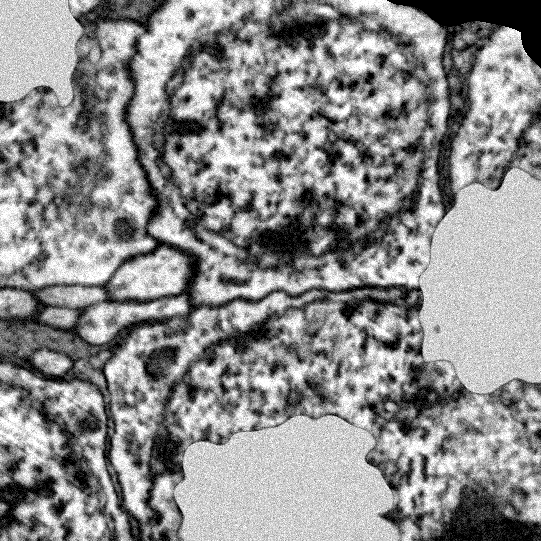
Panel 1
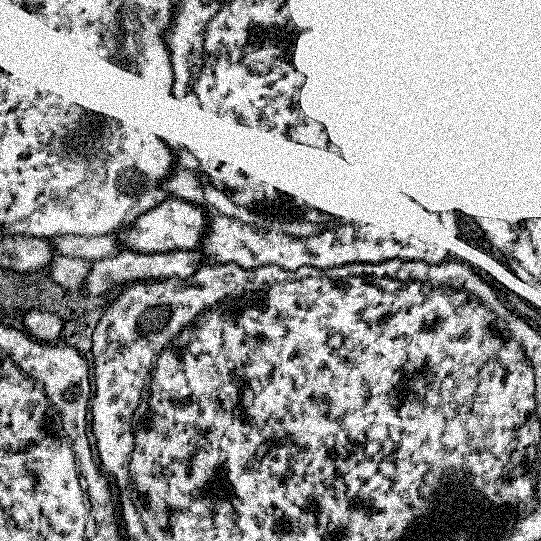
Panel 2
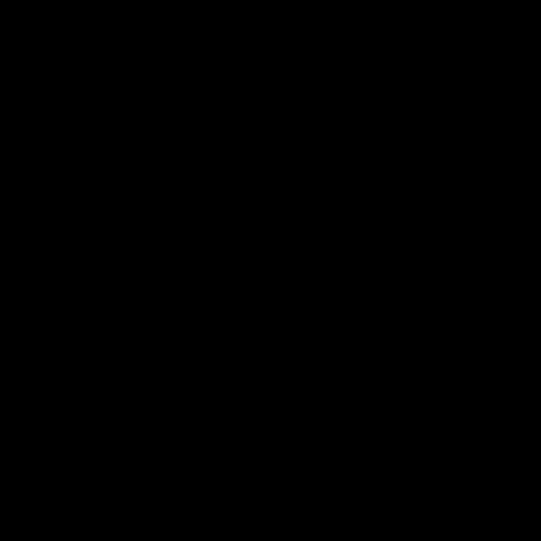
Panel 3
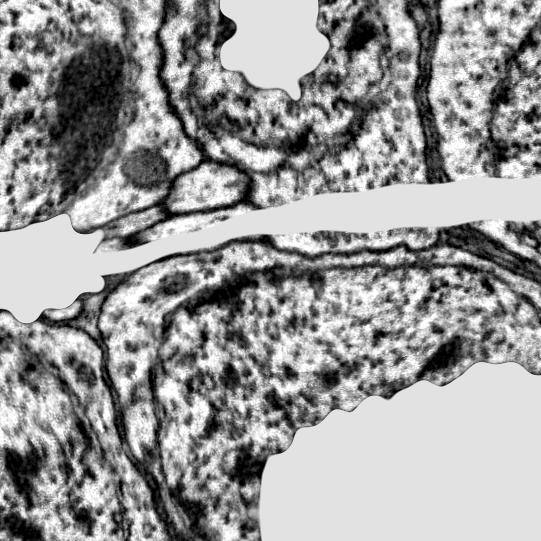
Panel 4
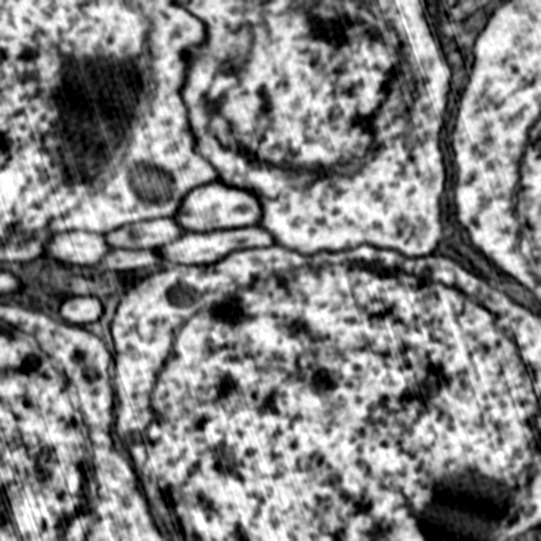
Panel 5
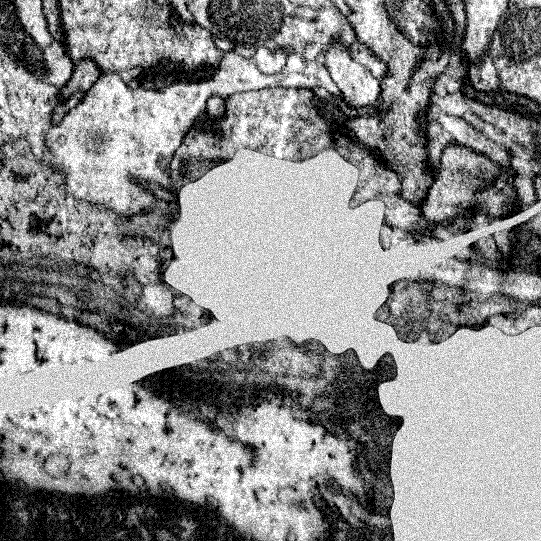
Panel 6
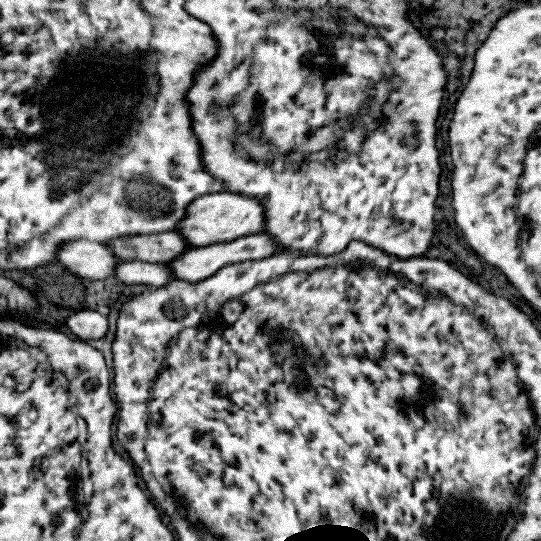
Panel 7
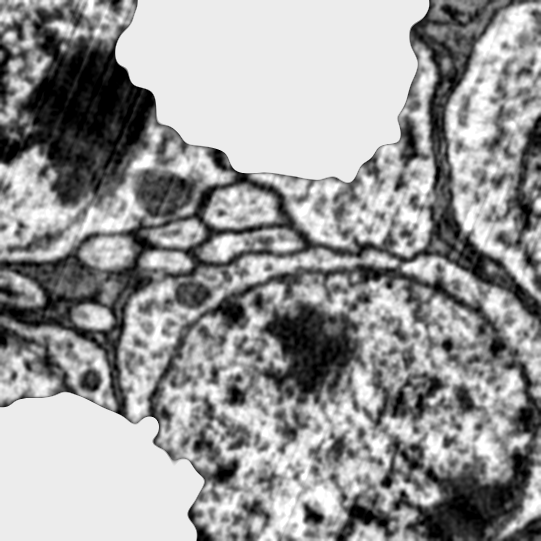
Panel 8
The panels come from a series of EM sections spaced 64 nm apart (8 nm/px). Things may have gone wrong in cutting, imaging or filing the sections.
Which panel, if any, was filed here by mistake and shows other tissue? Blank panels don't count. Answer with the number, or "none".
6

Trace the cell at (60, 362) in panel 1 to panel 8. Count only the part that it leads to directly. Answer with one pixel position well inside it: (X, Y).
(89, 316)

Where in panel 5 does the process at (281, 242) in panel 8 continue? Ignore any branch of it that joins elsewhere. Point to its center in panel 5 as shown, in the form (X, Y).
(192, 249)

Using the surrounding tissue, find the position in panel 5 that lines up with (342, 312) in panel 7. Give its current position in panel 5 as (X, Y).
(360, 311)

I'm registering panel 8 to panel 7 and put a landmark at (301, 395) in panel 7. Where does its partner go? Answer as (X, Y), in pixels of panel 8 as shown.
(310, 392)

